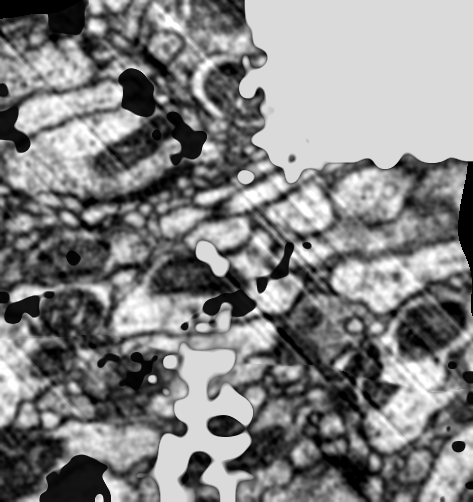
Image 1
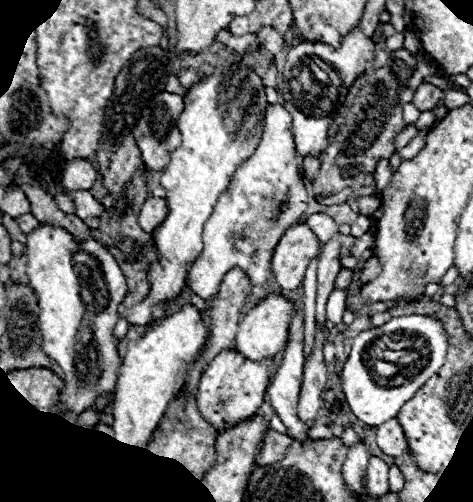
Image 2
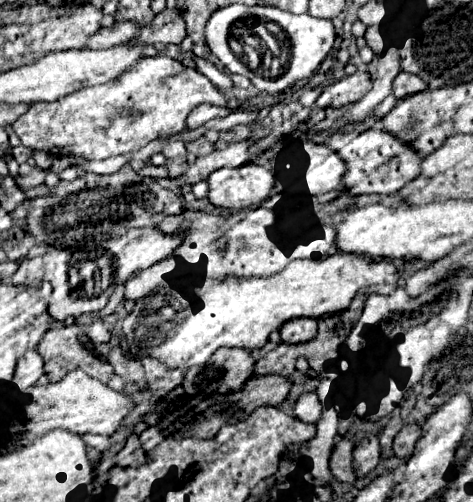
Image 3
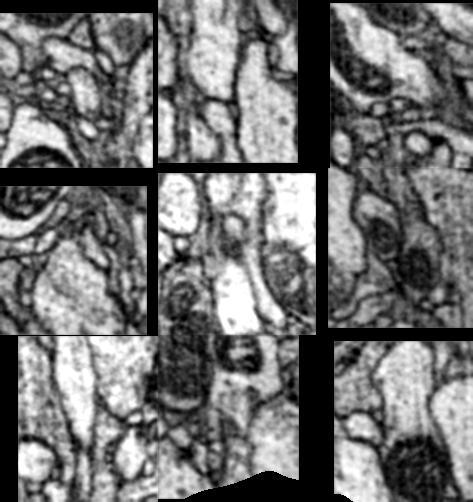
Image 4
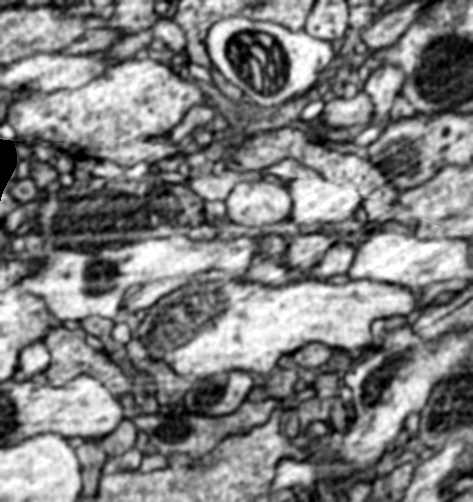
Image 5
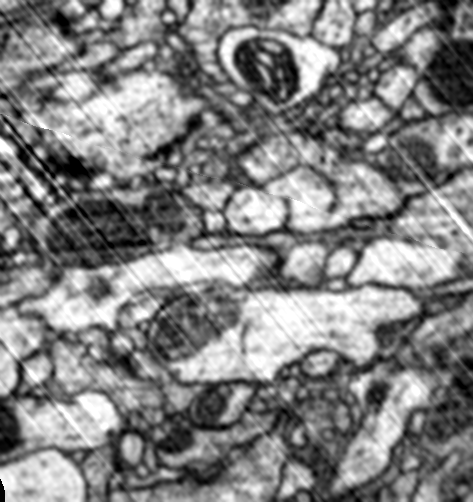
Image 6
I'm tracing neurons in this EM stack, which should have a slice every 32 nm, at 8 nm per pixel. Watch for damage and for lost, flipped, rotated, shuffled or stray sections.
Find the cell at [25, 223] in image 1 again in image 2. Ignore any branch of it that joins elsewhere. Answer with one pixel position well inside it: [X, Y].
[428, 96]

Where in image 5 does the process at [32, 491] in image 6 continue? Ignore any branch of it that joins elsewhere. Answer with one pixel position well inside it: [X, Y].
[10, 491]

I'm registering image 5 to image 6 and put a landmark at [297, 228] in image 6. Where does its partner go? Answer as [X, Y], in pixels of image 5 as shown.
[297, 221]

